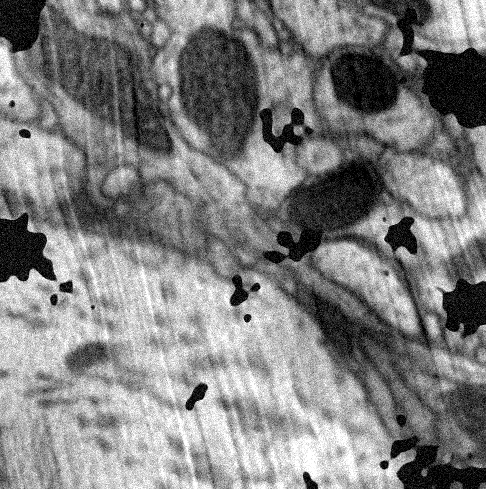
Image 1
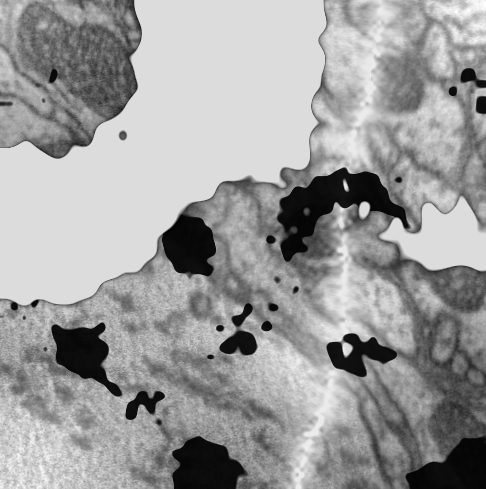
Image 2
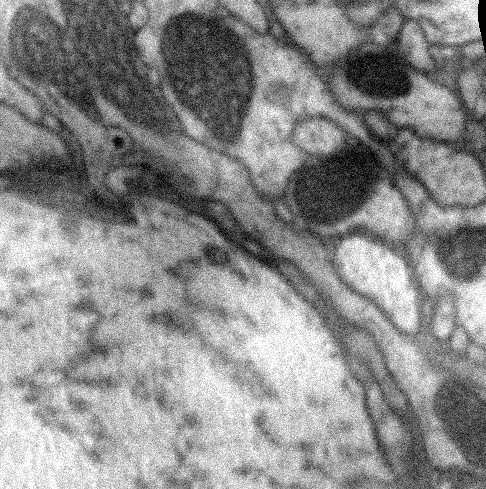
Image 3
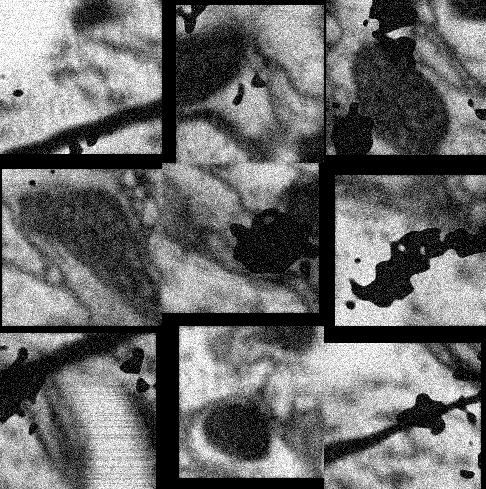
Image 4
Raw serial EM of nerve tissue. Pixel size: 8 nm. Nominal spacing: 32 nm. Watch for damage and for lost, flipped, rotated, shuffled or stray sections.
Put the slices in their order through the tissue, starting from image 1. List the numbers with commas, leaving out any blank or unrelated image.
1, 4, 3, 2

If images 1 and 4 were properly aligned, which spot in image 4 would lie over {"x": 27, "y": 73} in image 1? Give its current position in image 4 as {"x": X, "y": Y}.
{"x": 26, "y": 230}

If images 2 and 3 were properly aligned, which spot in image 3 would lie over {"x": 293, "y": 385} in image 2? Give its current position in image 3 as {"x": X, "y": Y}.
{"x": 308, "y": 363}

